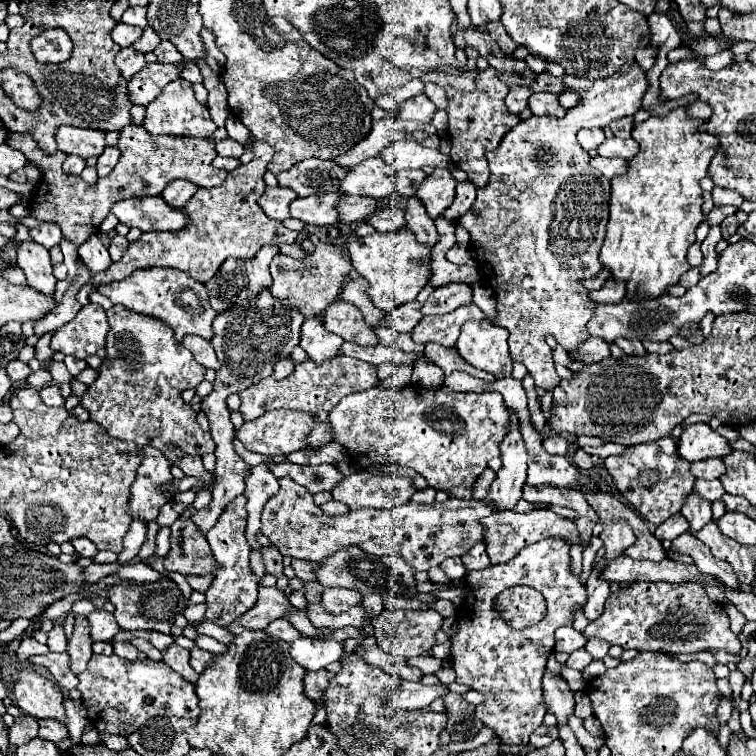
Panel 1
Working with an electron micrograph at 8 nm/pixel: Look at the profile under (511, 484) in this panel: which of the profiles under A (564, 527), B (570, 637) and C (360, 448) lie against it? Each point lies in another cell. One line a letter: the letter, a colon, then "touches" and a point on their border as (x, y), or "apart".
A: touches (503, 510)
B: apart
C: touches (505, 436)

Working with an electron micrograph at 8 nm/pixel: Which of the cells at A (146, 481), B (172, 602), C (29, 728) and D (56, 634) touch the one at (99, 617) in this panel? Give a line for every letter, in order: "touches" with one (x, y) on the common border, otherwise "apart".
A: apart
B: touches (116, 621)
C: apart
D: apart

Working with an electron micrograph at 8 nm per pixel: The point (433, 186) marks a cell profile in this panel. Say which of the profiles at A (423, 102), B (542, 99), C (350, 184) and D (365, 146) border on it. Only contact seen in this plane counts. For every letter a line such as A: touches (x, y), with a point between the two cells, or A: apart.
A: apart
B: apart
C: apart
D: apart

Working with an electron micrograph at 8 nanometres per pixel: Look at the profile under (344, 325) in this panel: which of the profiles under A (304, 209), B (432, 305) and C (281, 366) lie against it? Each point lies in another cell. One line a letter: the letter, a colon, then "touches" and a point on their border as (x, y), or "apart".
A: apart
B: apart
C: apart

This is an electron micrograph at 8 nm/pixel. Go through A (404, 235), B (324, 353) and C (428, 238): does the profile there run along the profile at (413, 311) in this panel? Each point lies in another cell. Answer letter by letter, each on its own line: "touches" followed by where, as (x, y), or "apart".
A: touches (400, 305)
B: apart
C: apart

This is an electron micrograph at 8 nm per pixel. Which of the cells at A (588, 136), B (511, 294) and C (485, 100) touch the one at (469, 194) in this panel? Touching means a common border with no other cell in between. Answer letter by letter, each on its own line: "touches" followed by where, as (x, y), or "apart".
A: apart
B: touches (469, 208)
C: touches (473, 183)

